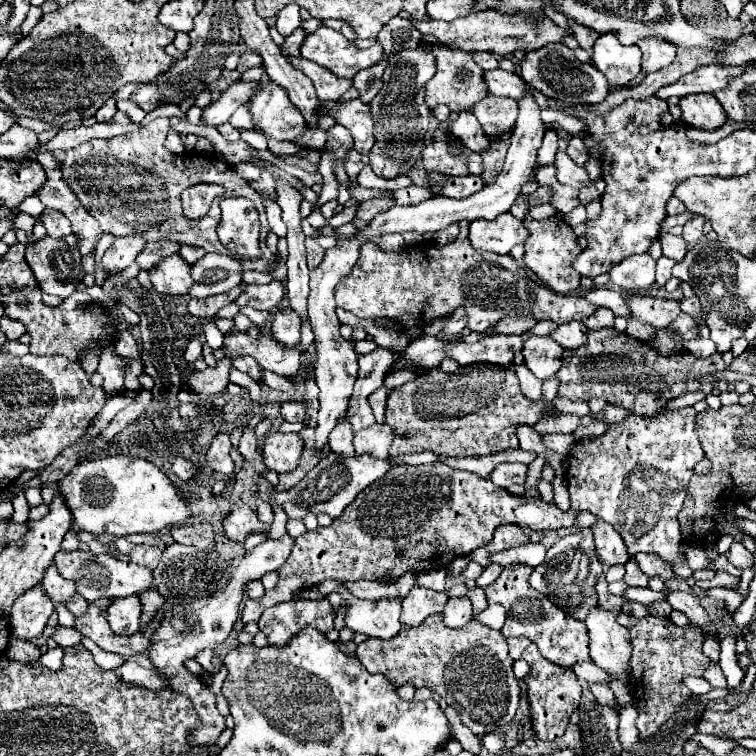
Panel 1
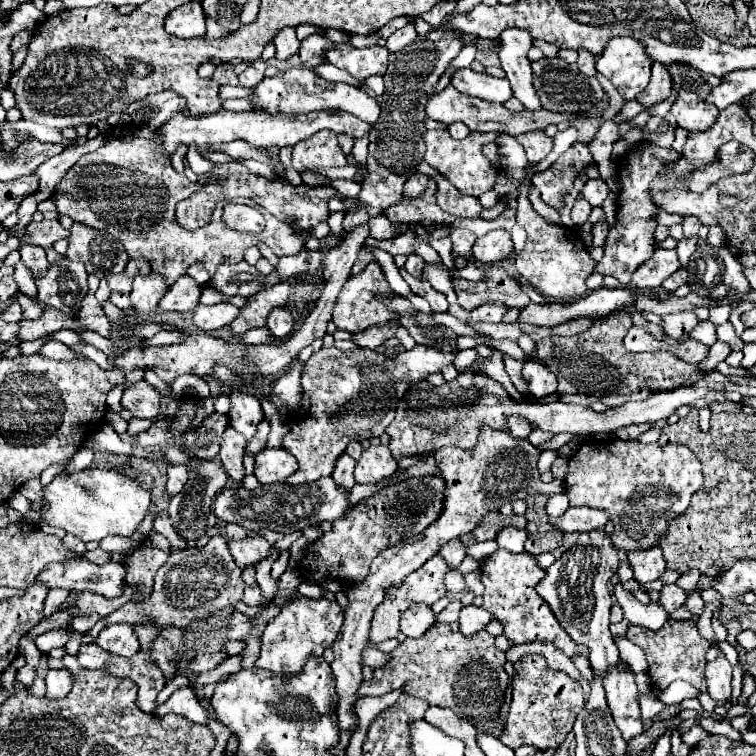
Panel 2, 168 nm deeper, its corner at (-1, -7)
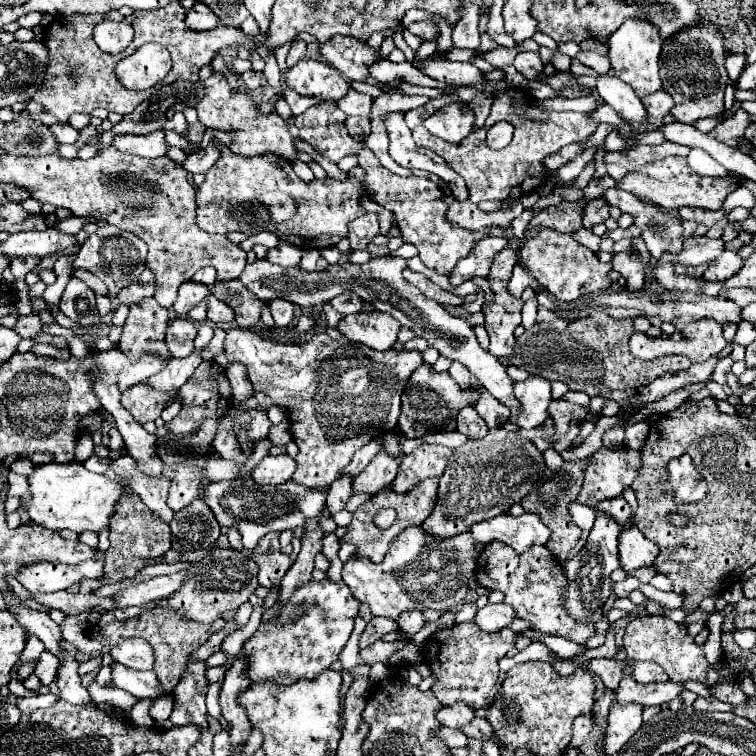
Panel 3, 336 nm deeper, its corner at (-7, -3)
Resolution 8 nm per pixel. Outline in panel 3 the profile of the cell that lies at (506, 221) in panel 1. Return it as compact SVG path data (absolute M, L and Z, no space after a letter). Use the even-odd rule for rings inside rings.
M484 237L484 239L480 239L474 245L474 249L470 251L470 255L456 265L456 269L450 275L450 283L454 287L458 287L468 279L486 277L488 271L490 271L490 263L492 263L494 255L498 251L502 251L506 247L506 243L508 241L504 237Z

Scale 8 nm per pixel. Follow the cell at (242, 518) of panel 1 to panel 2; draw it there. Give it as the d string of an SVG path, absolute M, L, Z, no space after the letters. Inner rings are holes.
M246 535L242 539L228 539L228 549L236 565L242 569L246 565L256 565L260 559L264 559L268 555L270 545L258 535Z

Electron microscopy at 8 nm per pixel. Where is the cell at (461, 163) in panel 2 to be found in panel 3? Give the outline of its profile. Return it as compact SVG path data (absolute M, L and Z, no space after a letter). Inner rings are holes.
M508 87L504 93L494 95L494 103L490 109L490 115L486 119L486 123L478 129L474 129L460 145L452 145L444 139L438 139L434 135L430 135L422 125L418 125L412 133L414 133L414 141L418 147L428 147L434 153L438 153L458 175L464 177L468 189L470 189L470 201L472 203L480 203L480 201L504 201L504 199L518 199L524 193L554 181L558 193L562 195L564 201L580 201L584 197L582 189L570 187L570 183L566 181L558 181L558 173L556 171L548 171L544 167L544 159L548 155L558 153L564 145L570 143L584 143L590 139L590 135L598 129L598 123L590 119L590 115L580 115L580 113L572 113L572 111L564 111L564 113L554 113L548 109L542 109L548 115L548 121L540 123L540 121L532 121L532 119L520 119L514 109L528 109L528 107L540 107L538 99L530 97L526 91L516 89L516 87ZM496 121L510 121L514 123L514 139L510 141L510 145L506 145L500 151L494 151L486 145L486 131L496 123Z

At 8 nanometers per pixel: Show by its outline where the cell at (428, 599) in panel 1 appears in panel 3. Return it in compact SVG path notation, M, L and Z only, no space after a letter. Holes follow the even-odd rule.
M406 611L406 613L402 613L400 617L398 617L398 627L400 627L400 631L402 633L406 633L408 637L412 637L412 635L416 635L422 627L424 627L424 617L422 617L422 613L420 611Z

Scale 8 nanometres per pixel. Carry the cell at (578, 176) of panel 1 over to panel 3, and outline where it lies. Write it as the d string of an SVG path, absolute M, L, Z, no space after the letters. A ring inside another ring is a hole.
M618 187L608 189L604 197L610 205L616 205L618 209L622 209L622 213L628 213L636 219L634 225L642 231L642 239L646 241L646 247L656 261L660 259L660 255L668 251L676 253L680 251L680 247L684 247L686 237L682 235L684 229L680 219L660 211L652 203L636 199L632 193L622 191Z

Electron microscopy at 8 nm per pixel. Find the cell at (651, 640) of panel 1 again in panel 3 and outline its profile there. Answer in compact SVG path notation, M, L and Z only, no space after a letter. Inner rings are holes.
M642 617L634 619L624 633L624 647L628 653L628 659L640 659L640 661L654 661L658 663L670 677L670 681L706 681L706 673L710 663L704 657L704 651L694 643L692 637L688 637L686 627L680 623L674 623L666 617Z

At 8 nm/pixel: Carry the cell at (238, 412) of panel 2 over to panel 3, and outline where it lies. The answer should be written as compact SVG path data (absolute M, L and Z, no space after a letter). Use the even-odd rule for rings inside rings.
M228 363L226 367L226 375L230 379L230 385L232 385L232 397L236 403L248 399L254 389L252 389L252 383L248 379L248 373L244 371L244 367L240 367L240 363Z

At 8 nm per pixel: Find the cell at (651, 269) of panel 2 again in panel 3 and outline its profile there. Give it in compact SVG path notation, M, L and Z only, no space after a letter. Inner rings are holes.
M690 237L684 243L684 251L678 255L664 253L658 263L682 263L682 265L708 265L720 251L726 249L726 243L722 239L710 239L710 237Z

